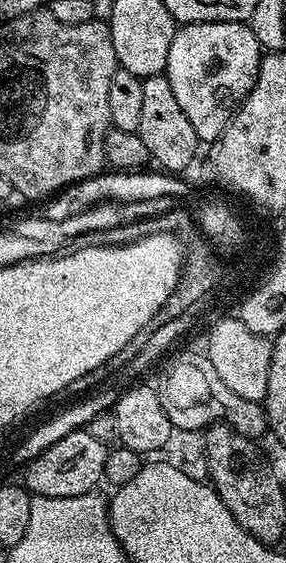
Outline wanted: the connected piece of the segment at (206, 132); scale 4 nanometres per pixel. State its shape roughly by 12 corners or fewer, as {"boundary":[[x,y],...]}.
{"boundary":[[190,22],[164,76],[202,143],[249,95],[263,47],[243,22]]}

